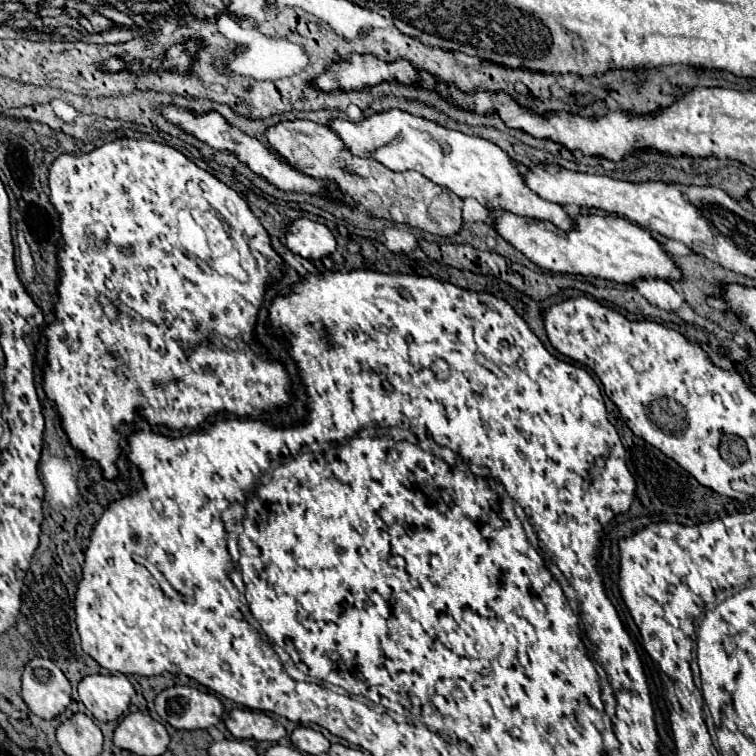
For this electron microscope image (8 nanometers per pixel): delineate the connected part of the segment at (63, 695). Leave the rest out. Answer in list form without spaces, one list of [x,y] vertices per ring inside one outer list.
[[[32,659],[22,675],[22,699],[30,711],[42,719],[54,719],[70,705],[70,683],[50,661]]]

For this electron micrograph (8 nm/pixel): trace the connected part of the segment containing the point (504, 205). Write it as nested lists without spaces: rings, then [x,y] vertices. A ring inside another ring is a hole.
[[[398,109],[372,115],[360,123],[336,119],[330,123],[330,129],[340,135],[340,139],[354,155],[376,159],[396,173],[418,171],[420,175],[432,179],[432,183],[450,189],[460,199],[472,197],[494,211],[512,211],[520,217],[550,221],[560,227],[560,231],[572,231],[572,227],[576,227],[562,205],[538,197],[524,183],[520,167],[508,157],[508,153],[486,139],[444,129],[432,121]]]

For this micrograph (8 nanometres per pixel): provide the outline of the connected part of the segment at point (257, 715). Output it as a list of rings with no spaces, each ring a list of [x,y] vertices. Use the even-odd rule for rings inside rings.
[[[232,709],[224,715],[224,725],[236,739],[276,743],[286,735],[284,727],[274,717],[250,709]]]

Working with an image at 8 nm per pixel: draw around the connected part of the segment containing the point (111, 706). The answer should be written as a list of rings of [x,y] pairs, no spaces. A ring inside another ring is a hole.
[[[88,675],[78,683],[78,695],[94,719],[114,721],[128,711],[136,689],[126,675]]]

